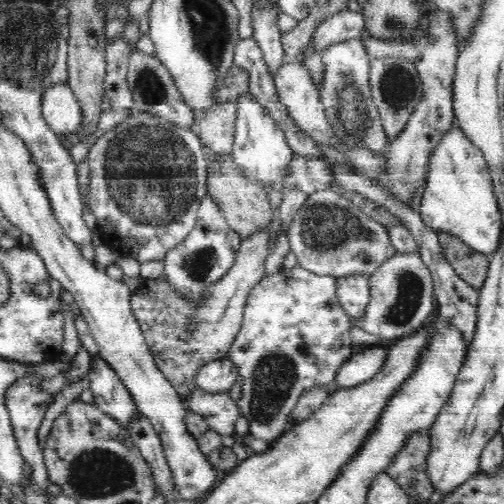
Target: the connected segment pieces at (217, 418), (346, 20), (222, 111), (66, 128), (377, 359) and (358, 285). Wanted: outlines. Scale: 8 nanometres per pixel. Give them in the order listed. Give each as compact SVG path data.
M196 387L192 396L184 402L191 412L202 415L210 429L223 435L231 435L238 420L239 406L228 394L204 394Z
M346 9L326 17L313 34L312 42L319 52L332 44L360 39L365 30L363 15Z
M220 102L205 115L205 118L192 126L205 148L228 155L232 152L235 141L235 120L238 116L236 102Z
M67 83L44 96L44 120L59 136L80 132L84 119L83 108Z
M380 344L356 349L355 354L340 366L334 378L338 388L352 388L374 378L384 366L386 352L386 348Z
M352 275L337 278L337 297L345 315L358 323L367 318L367 306L371 302L370 281L368 275Z

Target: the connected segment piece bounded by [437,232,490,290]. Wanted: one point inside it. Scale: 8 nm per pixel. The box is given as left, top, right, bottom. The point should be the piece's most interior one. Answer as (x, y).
(471, 265)

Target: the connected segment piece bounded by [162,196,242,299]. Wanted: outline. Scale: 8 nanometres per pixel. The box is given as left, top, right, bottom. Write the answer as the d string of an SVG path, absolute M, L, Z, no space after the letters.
M206 196L197 210L197 223L194 230L179 246L167 252L162 276L174 285L176 291L195 299L204 289L220 280L234 266L241 242L240 235L228 226L219 206L209 196Z

